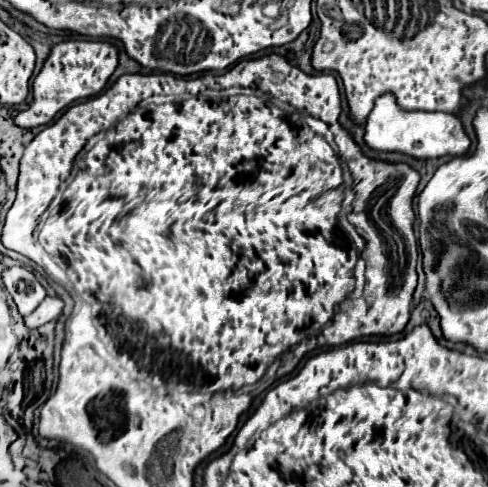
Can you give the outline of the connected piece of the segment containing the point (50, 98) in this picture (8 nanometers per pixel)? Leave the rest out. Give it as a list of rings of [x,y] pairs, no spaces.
[[[70,40],[70,42],[56,44],[50,56],[46,58],[42,72],[34,80],[34,86],[32,86],[34,102],[26,112],[20,112],[16,116],[16,124],[26,128],[48,124],[56,116],[56,112],[70,106],[72,102],[96,96],[106,86],[108,78],[116,70],[116,64],[118,64],[118,50],[108,42]]]

